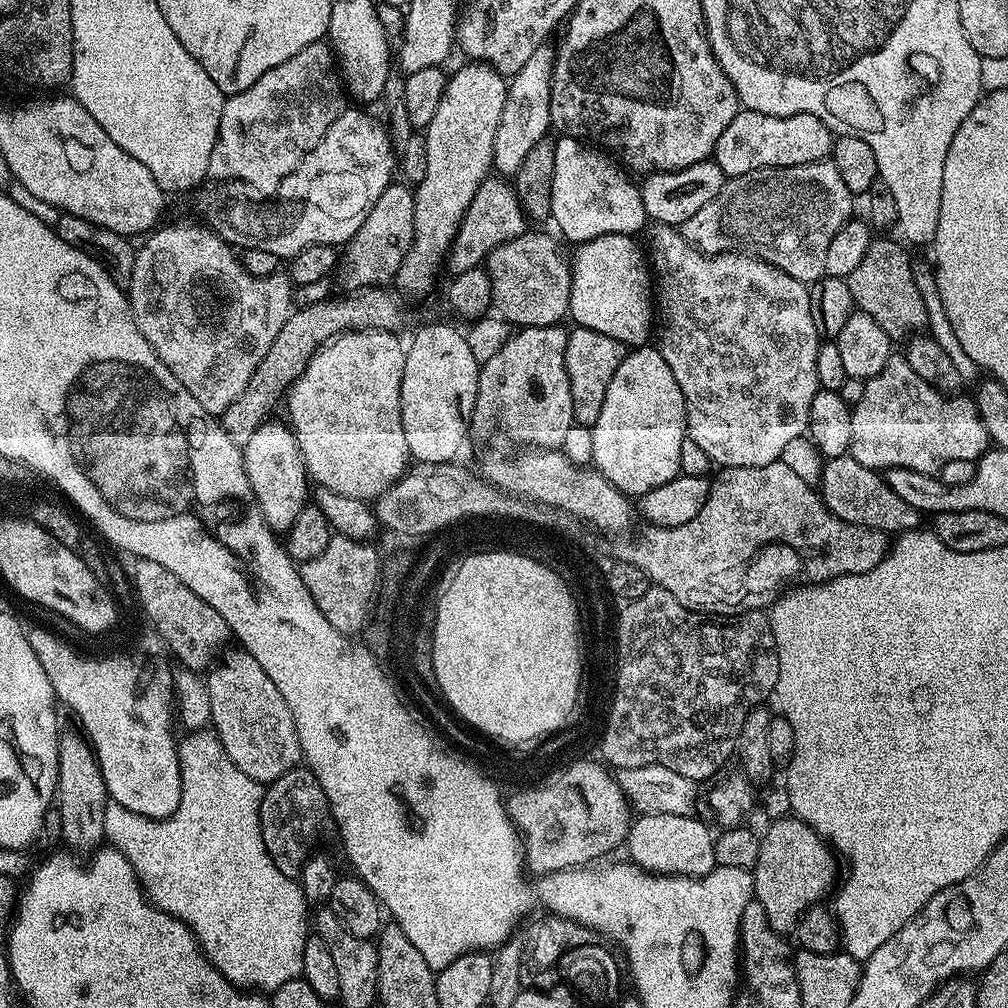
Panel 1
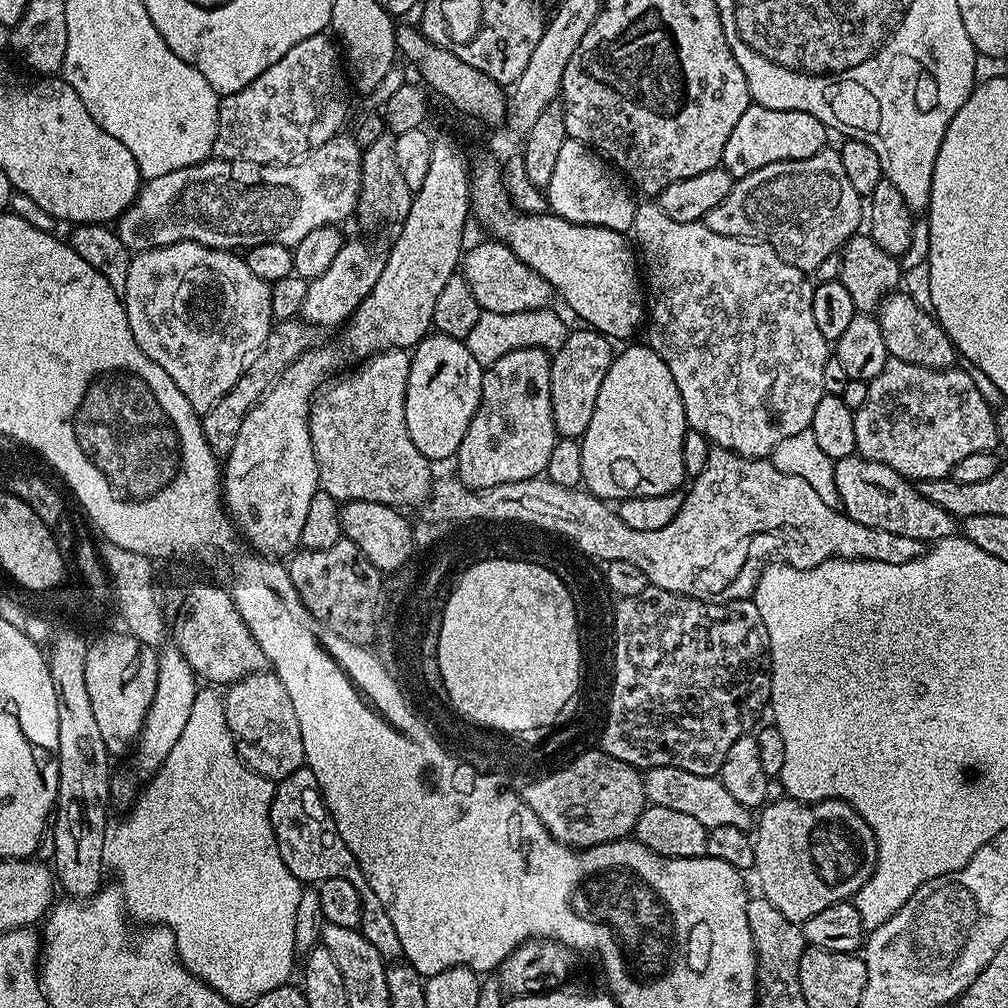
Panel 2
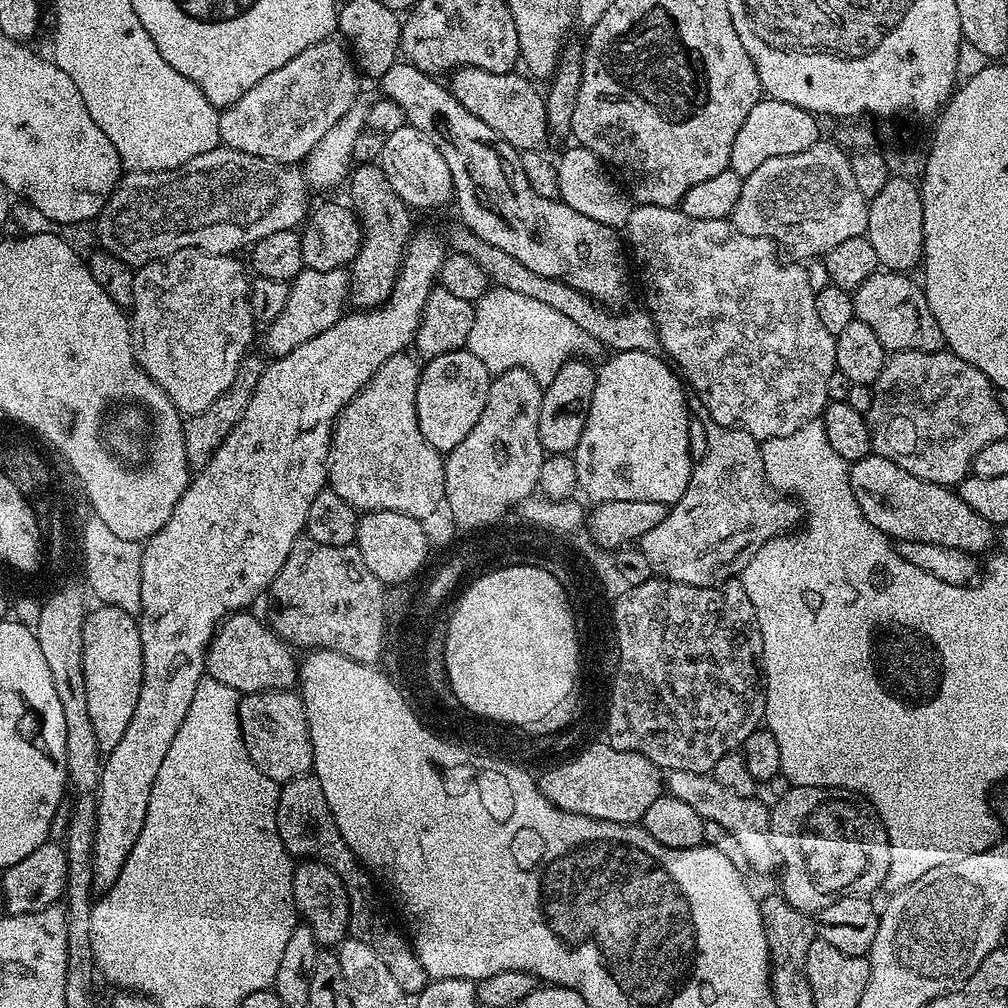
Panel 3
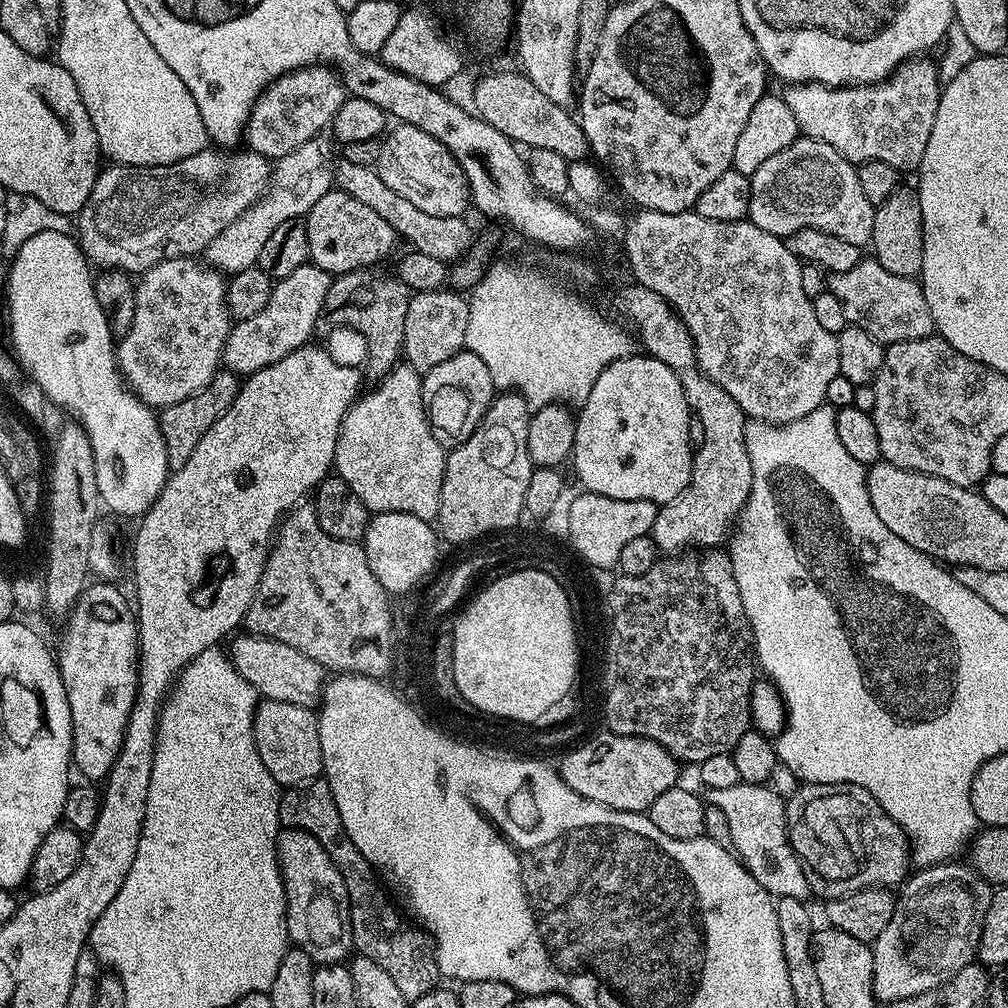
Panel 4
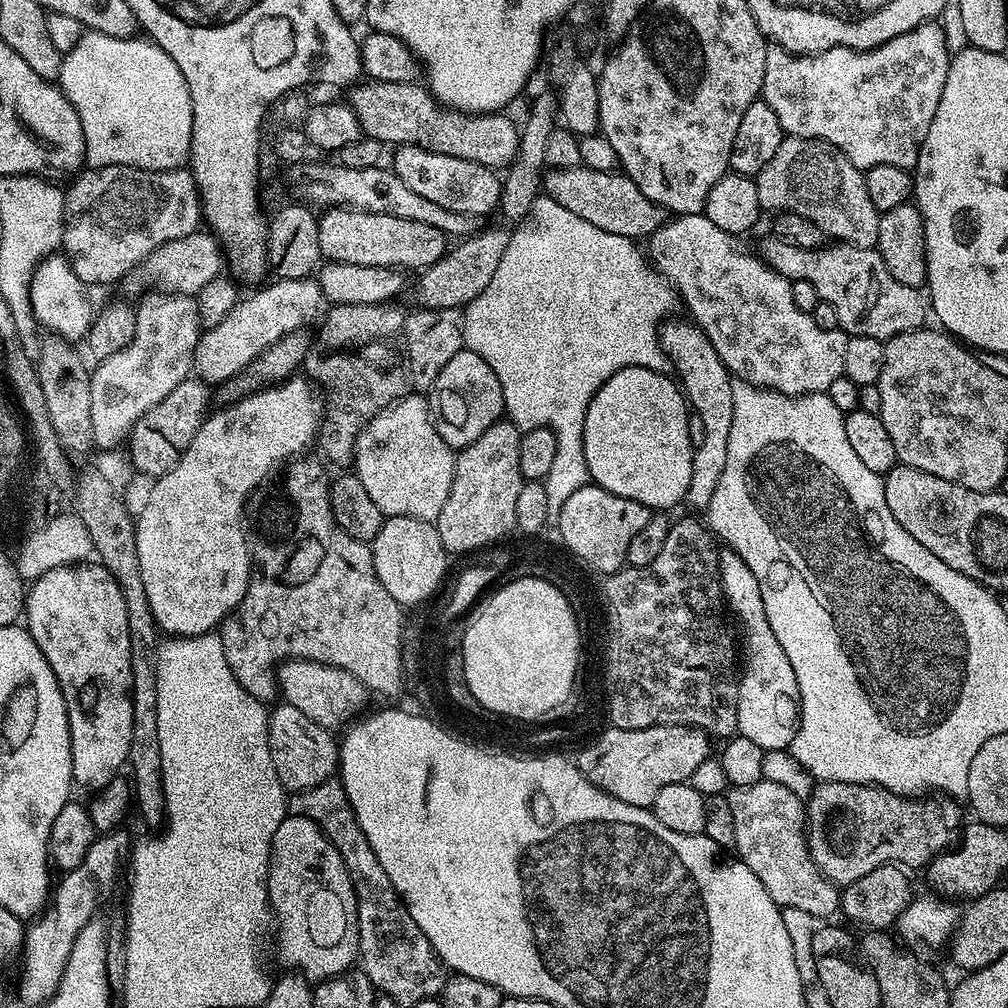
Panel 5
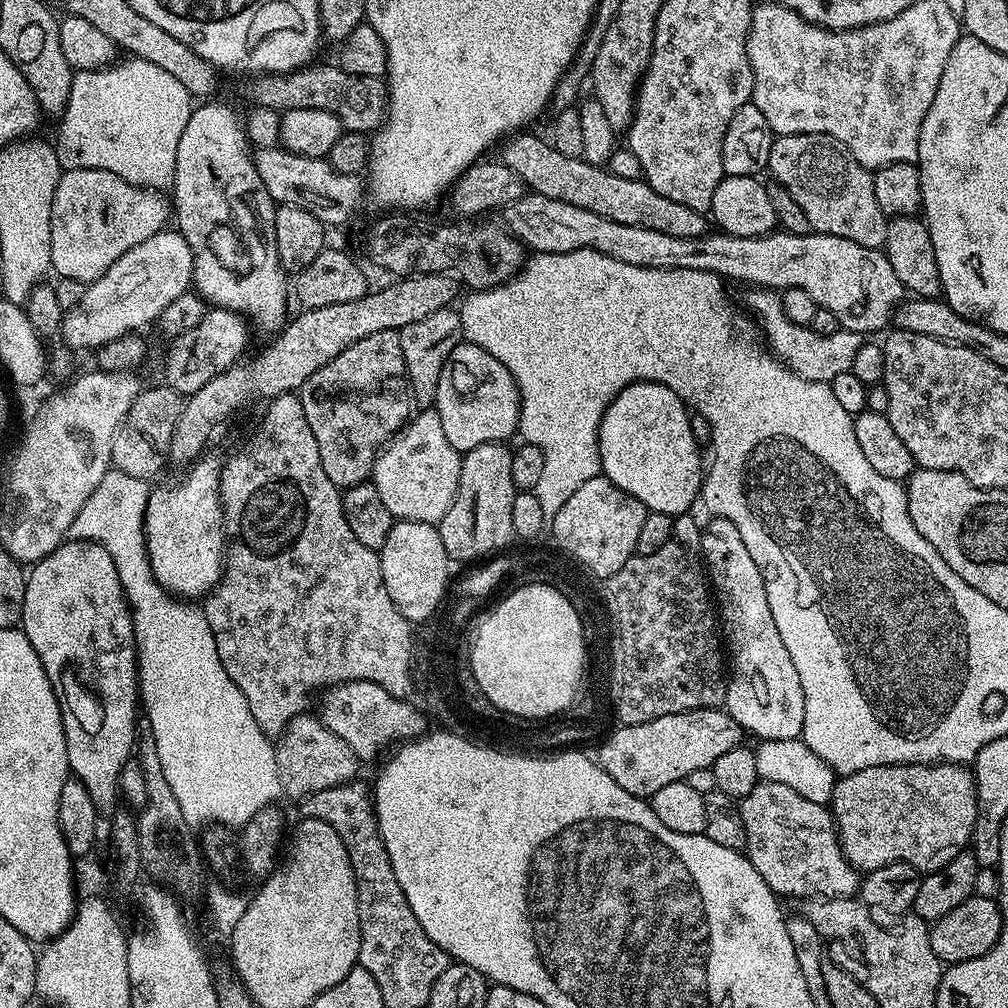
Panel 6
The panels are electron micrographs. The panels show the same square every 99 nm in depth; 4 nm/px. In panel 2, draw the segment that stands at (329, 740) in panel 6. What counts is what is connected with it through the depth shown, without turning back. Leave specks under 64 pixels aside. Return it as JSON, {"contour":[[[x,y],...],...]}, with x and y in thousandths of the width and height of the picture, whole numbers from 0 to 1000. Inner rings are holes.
{"contour":[[[253,667],[235,679],[227,679],[221,691],[224,720],[228,720],[232,740],[246,761],[271,776],[303,761],[296,708],[292,708],[292,696],[288,696],[288,688],[284,688],[284,681],[280,681],[273,667]]]}

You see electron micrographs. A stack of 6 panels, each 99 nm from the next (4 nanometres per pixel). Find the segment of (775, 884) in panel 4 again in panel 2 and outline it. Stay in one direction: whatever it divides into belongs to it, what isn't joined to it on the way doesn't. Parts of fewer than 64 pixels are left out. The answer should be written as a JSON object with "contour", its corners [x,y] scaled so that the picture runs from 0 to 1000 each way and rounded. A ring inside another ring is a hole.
{"contour":[[[653,760],[644,762],[638,767],[639,792],[644,799],[661,800],[665,804],[673,804],[677,808],[685,808],[685,812],[692,812],[696,819],[711,821],[712,819],[732,819],[742,823],[747,820],[747,807],[736,796],[732,796],[716,780],[710,770],[693,770],[685,768],[685,764],[673,764],[669,760]]]}

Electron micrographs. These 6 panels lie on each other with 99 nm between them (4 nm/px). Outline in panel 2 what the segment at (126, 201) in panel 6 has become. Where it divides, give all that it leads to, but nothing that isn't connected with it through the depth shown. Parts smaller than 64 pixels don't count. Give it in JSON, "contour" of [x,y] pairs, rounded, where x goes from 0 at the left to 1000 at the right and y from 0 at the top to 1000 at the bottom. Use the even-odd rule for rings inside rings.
{"contour":[[[349,133],[341,134],[327,136],[322,143],[289,163],[249,163],[239,159],[207,157],[199,163],[175,169],[173,173],[143,179],[131,203],[114,219],[113,229],[132,252],[177,240],[192,240],[205,246],[223,248],[245,248],[264,240],[276,240],[291,247],[310,228],[340,223],[340,218],[352,211],[357,195],[359,148]]]}

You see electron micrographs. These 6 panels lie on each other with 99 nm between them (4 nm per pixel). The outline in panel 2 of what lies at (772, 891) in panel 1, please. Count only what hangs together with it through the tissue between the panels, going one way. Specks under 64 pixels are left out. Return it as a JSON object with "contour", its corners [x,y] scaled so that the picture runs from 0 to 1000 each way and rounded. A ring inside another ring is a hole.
{"contour":[[[779,792],[759,797],[748,817],[748,869],[754,872],[753,884],[768,895],[784,915],[797,918],[819,899],[836,897],[848,890],[850,883],[865,870],[869,862],[869,829],[863,819],[836,794],[815,794],[813,798],[797,798]]]}

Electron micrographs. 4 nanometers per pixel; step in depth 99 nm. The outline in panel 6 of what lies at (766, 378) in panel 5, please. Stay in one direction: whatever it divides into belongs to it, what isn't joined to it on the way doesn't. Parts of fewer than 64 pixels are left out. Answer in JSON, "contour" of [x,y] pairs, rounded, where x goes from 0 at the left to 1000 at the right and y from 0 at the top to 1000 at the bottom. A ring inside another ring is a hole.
{"contour":[[[747,285],[742,294],[741,309],[747,314],[754,313],[752,325],[758,328],[761,344],[770,356],[778,360],[788,371],[801,377],[815,377],[823,379],[831,375],[831,371],[844,369],[847,363],[847,354],[859,339],[852,329],[838,329],[836,327],[827,331],[812,331],[805,323],[790,322],[777,310],[775,295],[769,289]]]}

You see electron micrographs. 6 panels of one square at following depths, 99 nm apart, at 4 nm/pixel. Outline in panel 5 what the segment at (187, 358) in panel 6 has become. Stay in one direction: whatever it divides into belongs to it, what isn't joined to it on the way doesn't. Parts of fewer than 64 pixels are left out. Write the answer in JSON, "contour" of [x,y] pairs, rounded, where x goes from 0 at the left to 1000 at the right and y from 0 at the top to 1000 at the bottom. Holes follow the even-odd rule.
{"contour":[[[313,277],[274,278],[269,281],[263,281],[261,283],[263,286],[251,294],[243,293],[232,304],[232,308],[228,308],[228,312],[224,312],[224,315],[216,319],[216,323],[205,326],[199,332],[190,363],[193,372],[203,381],[207,383],[221,381],[223,377],[248,363],[252,355],[256,355],[268,343],[272,343],[272,339],[287,333],[289,329],[305,326],[307,324],[305,321],[313,313],[314,314],[318,313],[317,302],[319,303],[322,297]]]}

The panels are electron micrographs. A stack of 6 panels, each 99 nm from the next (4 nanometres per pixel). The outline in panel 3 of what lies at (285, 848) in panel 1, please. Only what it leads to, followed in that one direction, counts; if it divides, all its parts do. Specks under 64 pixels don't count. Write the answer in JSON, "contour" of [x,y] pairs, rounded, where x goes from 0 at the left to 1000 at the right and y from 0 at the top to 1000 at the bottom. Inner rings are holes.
{"contour":[[[311,769],[298,770],[279,779],[274,814],[277,830],[288,849],[298,853],[315,853],[317,857],[335,867],[344,887],[345,929],[355,935],[363,935],[363,938],[367,938],[367,942],[371,942],[376,952],[387,961],[388,968],[393,971],[395,978],[399,978],[401,984],[412,986],[419,983],[427,970],[423,962],[419,962],[415,946],[409,941],[406,930],[400,929],[388,917],[375,891],[375,883],[370,873],[372,870],[347,843],[331,815],[326,797],[319,788],[318,778]]]}

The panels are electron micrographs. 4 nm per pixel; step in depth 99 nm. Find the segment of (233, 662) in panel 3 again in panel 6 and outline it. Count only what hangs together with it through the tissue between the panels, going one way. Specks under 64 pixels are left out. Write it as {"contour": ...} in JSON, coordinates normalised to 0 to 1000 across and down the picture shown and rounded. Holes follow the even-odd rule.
{"contour":[[[362,675],[330,679],[328,683],[320,684],[316,694],[316,714],[321,717],[321,721],[335,728],[335,732],[339,732],[347,744],[351,744],[353,753],[357,756],[371,753],[380,742],[388,743],[394,737],[393,724],[397,728],[401,704],[407,704],[404,693],[389,690],[379,681]]]}

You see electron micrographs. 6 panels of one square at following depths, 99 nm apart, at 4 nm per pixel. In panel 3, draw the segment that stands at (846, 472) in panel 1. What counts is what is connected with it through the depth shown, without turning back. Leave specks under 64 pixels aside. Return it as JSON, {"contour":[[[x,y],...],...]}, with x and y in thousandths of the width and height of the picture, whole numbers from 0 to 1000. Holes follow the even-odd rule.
{"contour":[[[868,450],[848,457],[841,465],[841,473],[843,474],[843,486],[847,486],[847,498],[851,498],[851,506],[855,506],[859,518],[863,518],[863,522],[867,522],[886,537],[927,538],[927,542],[942,542],[946,546],[965,550],[973,550],[972,548],[978,547],[983,540],[985,543],[986,522],[984,519],[974,514],[970,506],[962,506],[962,502],[954,498],[951,487],[943,483],[919,478],[903,470],[903,466],[895,466],[895,462],[883,458],[883,454],[875,454]]]}

